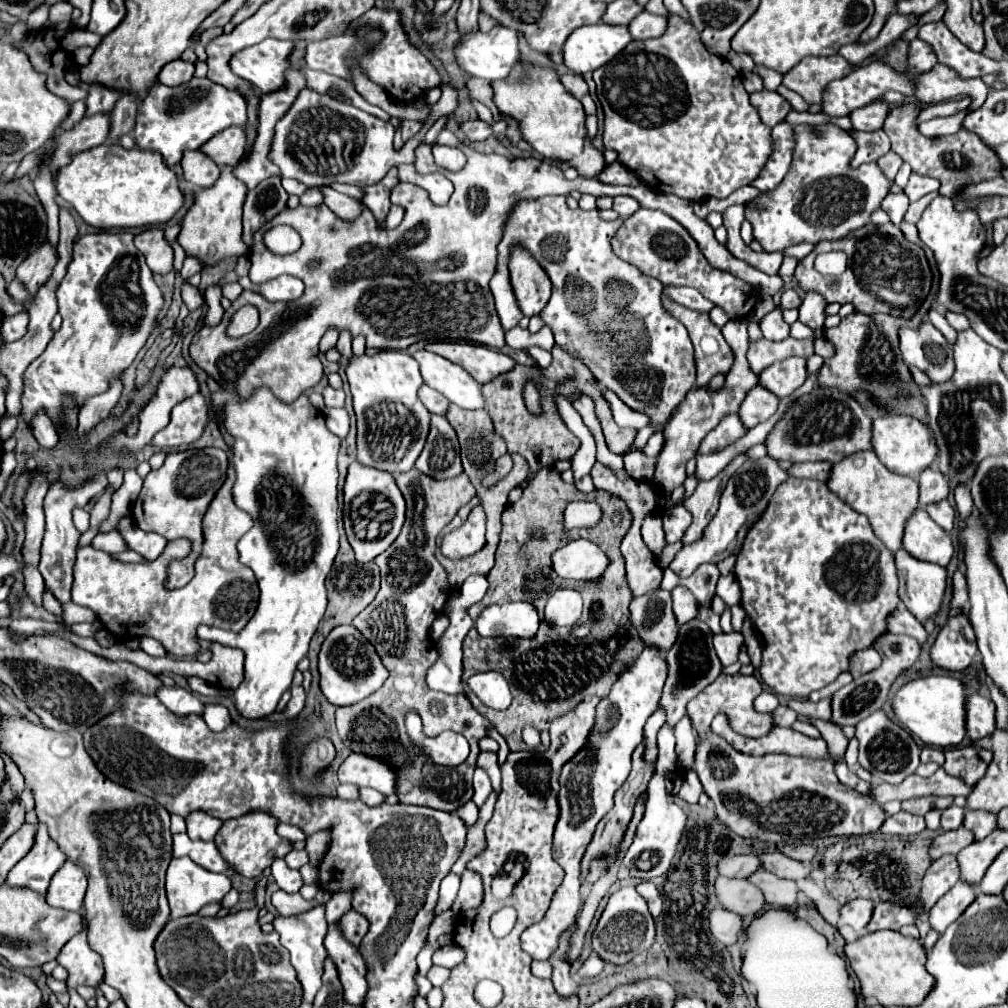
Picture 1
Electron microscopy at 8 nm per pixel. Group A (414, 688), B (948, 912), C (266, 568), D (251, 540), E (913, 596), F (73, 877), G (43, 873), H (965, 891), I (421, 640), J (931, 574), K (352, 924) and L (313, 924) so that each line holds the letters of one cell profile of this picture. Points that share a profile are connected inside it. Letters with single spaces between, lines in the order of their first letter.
A I
B H
C D
E J
F
G
K
L

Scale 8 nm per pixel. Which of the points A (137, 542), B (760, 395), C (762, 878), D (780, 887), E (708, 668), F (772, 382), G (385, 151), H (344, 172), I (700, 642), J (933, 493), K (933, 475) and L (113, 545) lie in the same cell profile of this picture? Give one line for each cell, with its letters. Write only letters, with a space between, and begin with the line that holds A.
A
B
C D
E I
F
G H
J K
L

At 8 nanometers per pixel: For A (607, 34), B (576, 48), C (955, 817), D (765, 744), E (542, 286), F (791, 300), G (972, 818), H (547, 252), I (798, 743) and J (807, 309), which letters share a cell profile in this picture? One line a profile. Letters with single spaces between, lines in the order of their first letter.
A B
C
D I
E
F
G
H
J

